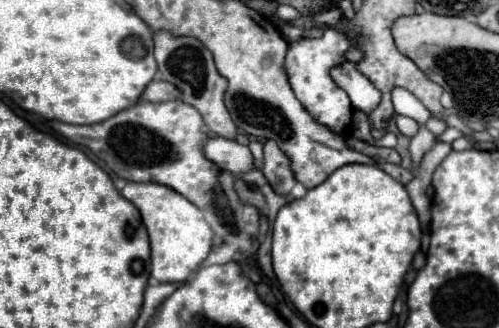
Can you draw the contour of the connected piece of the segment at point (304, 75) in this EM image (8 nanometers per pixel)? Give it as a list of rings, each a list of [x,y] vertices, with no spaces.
[[[325,27],[323,37],[319,39],[301,39],[289,45],[287,59],[285,59],[285,71],[289,75],[289,83],[297,95],[297,99],[305,105],[305,109],[323,125],[327,125],[331,131],[341,133],[347,131],[351,125],[353,107],[347,97],[347,93],[337,87],[329,75],[329,69],[343,63],[343,53],[349,49],[349,39],[343,31]]]

